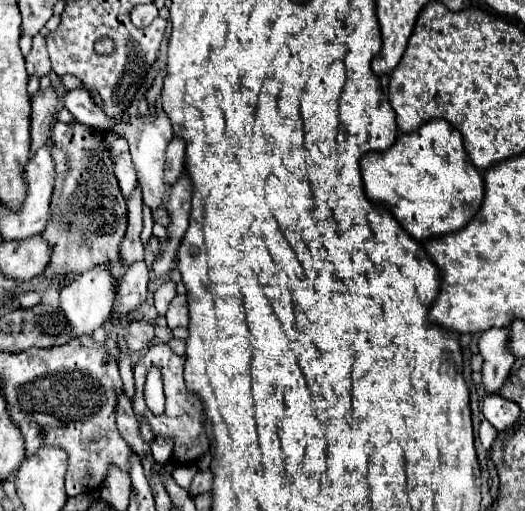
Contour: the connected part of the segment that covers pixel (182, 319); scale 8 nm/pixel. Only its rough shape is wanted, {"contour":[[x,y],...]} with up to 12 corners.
{"contour":[[176,295],[168,307],[166,321],[174,327],[188,325],[186,297]]}

